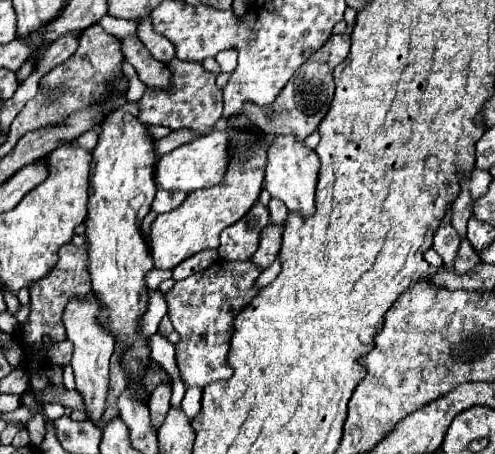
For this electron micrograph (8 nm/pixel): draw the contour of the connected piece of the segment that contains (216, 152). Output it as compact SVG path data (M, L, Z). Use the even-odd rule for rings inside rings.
M211 132L207 136L201 136L195 142L181 144L179 148L171 150L169 154L163 154L155 166L155 182L161 190L183 190L193 192L201 188L211 188L223 180L225 168L227 168L227 132Z

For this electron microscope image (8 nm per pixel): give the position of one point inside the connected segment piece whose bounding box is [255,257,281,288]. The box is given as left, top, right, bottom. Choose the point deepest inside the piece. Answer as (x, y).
(267, 276)

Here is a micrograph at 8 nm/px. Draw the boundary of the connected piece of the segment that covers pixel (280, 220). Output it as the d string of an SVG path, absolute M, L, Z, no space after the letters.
M271 200L269 202L269 212L271 212L271 224L277 224L277 226L285 226L285 220L289 216L287 212L287 206L281 202L281 200Z

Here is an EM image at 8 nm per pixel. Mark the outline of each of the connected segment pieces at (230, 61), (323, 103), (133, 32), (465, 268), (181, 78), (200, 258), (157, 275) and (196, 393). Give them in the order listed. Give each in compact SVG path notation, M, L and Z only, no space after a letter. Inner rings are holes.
M233 48L219 52L215 58L219 62L221 72L231 73L237 66L237 52Z
M341 34L341 36L331 36L317 52L313 52L307 62L303 62L297 72L293 74L293 78L285 84L285 88L277 94L275 102L265 110L265 106L257 106L257 104L243 104L243 114L253 120L253 124L257 124L263 132L269 134L295 134L295 138L305 140L309 134L313 134L319 126L319 122L323 120L323 116L329 110L329 104L333 100L333 68L339 66L349 54L349 34Z
M103 16L99 20L99 24L103 26L105 32L117 36L117 38L127 38L127 36L135 36L137 38L137 22L135 20L123 20L123 18L115 18L115 16Z
M467 240L461 242L461 248L457 252L457 258L455 258L455 272L463 274L463 272L469 272L471 268L475 268L479 264L479 254L475 252L475 248L471 248L471 244Z
M173 60L169 64L169 70L173 74L171 82L173 86L169 90L151 90L147 88L143 98L139 100L139 120L143 124L161 124L161 126L169 126L171 130L177 128L191 128L195 132L207 134L211 130L211 126L219 120L221 112L223 112L223 98L221 98L221 90L215 86L215 74L207 72L199 62L181 62L181 60Z
M203 250L187 260L183 260L179 266L173 268L173 280L181 280L181 278L187 278L199 270L205 270L209 268L215 260L217 260L217 250Z
M153 268L153 270L147 272L145 282L147 282L147 288L149 288L149 290L155 290L155 288L159 288L159 284L161 284L163 280L167 280L167 278L171 278L171 270L157 270L157 268Z
M187 388L185 398L181 402L181 410L185 412L185 416L189 420L193 420L199 414L199 408L201 408L201 390L199 388Z

